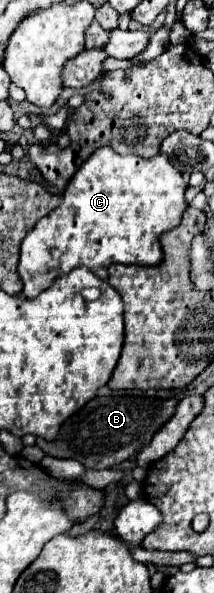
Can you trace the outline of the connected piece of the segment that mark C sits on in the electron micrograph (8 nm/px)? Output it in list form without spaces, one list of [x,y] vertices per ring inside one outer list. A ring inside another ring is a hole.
[[[108,146],[98,148],[72,176],[68,182],[62,202],[48,216],[40,218],[36,226],[26,234],[20,248],[18,274],[24,282],[22,296],[34,298],[46,290],[60,274],[70,272],[72,268],[88,268],[98,278],[108,276],[110,264],[138,264],[138,266],[156,266],[162,260],[162,248],[158,242],[160,232],[172,230],[180,224],[184,210],[188,208],[184,200],[186,182],[182,174],[170,164],[168,156],[162,152],[152,158],[140,158],[136,154],[120,156]]]

